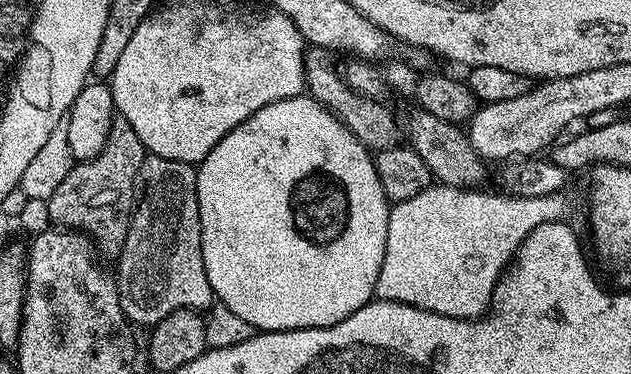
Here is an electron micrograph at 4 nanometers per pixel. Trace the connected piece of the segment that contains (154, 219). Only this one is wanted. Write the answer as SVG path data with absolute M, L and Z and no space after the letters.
M147 154L138 170L128 237L116 263L120 305L131 324L153 325L176 309L201 312L215 302L202 256L198 172L191 164Z

